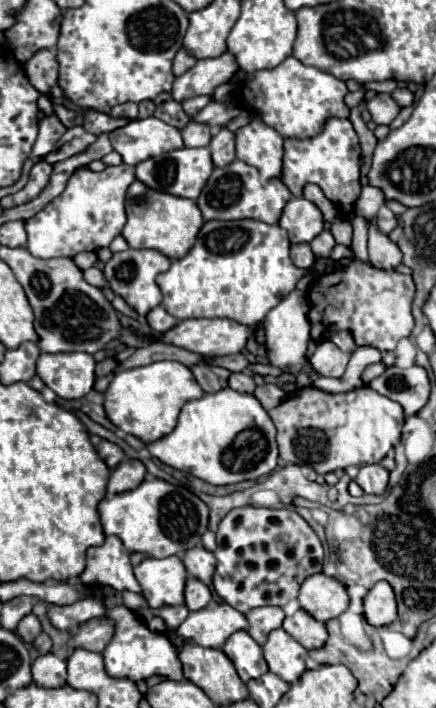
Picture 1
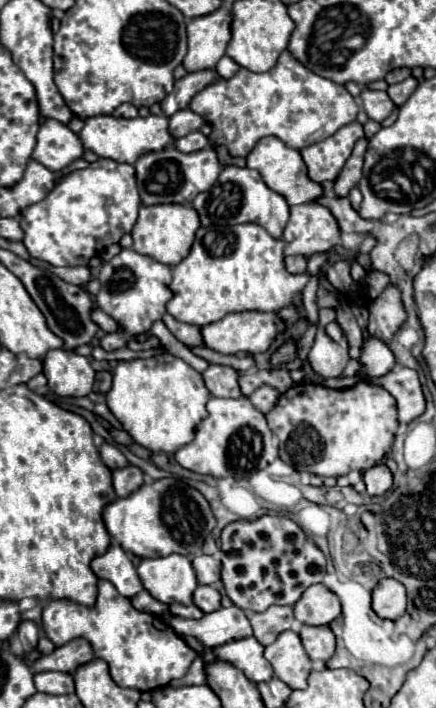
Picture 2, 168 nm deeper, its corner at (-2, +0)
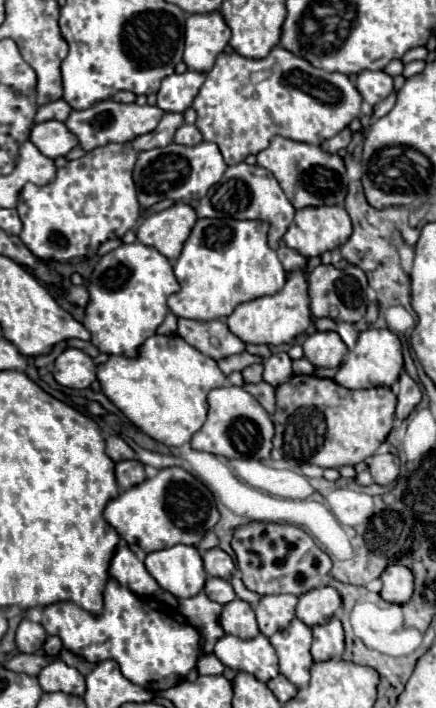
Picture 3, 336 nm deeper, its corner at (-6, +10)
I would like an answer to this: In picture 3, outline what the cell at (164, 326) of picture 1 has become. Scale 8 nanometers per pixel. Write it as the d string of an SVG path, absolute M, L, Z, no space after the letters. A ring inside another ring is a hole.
M180 318L178 334L196 350L214 360L222 360L246 350L246 342L242 342L236 334L232 334L228 324L222 320L200 322L200 320Z

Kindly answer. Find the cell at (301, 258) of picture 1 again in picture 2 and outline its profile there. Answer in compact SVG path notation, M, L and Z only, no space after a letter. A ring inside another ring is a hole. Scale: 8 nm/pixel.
M286 256L284 262L286 262L288 272L292 272L292 274L306 272L306 266L308 266L308 260L304 256Z

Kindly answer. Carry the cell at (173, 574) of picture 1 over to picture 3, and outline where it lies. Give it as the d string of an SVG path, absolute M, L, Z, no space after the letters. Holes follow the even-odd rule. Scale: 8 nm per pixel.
M176 544L166 550L150 552L144 564L154 580L176 598L192 598L204 588L206 570L194 546Z

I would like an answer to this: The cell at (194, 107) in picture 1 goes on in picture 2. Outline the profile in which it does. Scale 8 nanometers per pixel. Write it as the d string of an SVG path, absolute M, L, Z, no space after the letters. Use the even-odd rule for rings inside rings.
M284 50L280 54L276 66L264 74L256 74L246 68L240 68L234 78L230 78L230 80L220 78L216 84L206 86L202 92L198 92L192 98L190 110L200 114L202 118L206 118L206 122L210 122L210 126L212 126L212 134L208 136L210 144L218 142L218 144L228 146L228 150L234 156L246 156L254 148L254 144L264 136L276 136L294 150L322 142L328 136L332 136L338 128L356 120L358 104L342 84L336 84L332 80L326 80L326 78L314 74L302 62L298 62L298 58L294 58L288 50Z

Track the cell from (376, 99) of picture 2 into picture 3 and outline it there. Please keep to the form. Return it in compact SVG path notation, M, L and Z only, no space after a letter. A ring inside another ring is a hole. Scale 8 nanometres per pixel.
M362 70L356 80L356 88L362 94L362 100L368 102L370 106L376 106L380 100L384 100L392 92L392 76L386 74L384 70L372 72L372 70Z

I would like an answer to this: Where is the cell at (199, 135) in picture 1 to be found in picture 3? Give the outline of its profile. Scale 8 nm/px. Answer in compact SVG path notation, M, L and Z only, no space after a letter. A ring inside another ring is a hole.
M182 124L176 134L174 134L174 142L176 144L184 144L184 146L196 146L202 142L202 134L198 132L196 126L190 124Z

